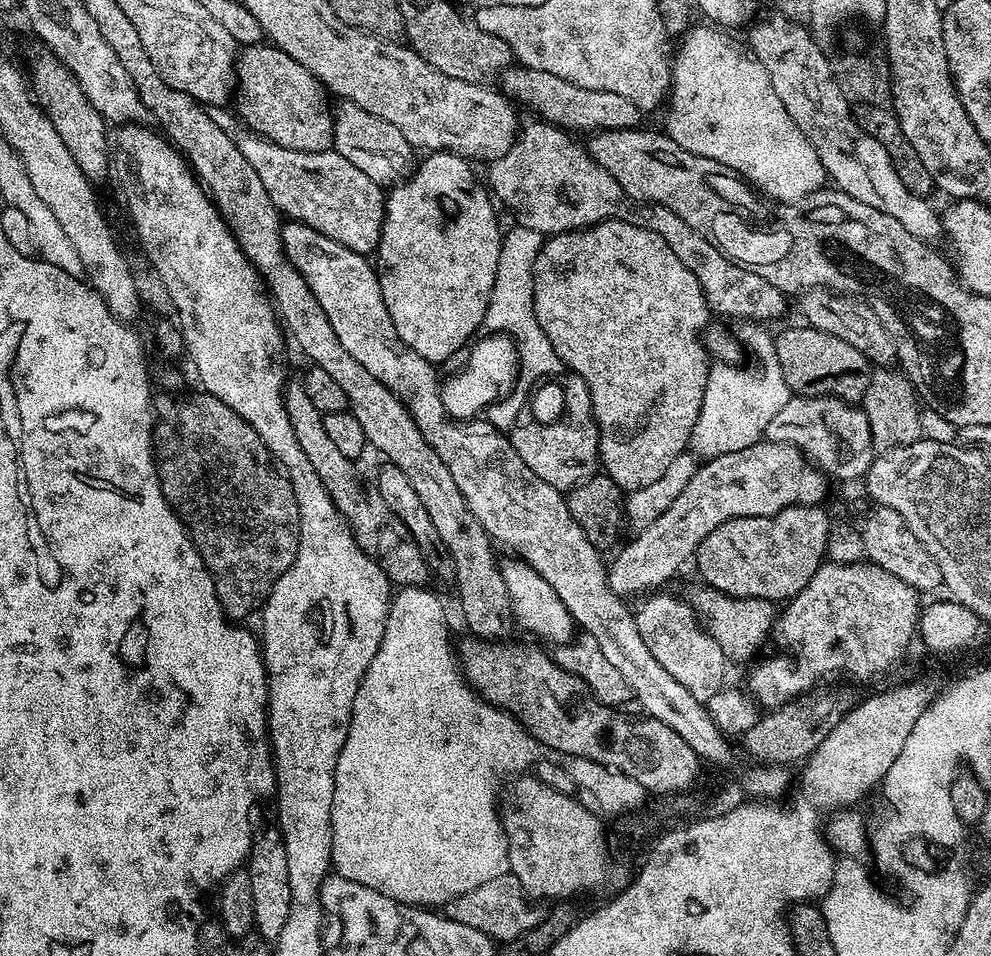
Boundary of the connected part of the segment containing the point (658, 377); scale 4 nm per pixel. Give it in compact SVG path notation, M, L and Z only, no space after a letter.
M604 220L600 224L591 224L588 228L577 228L574 232L557 232L545 239L534 262L534 314L538 318L538 326L542 326L546 338L550 338L561 365L565 369L573 368L571 371L584 379L590 390L592 413L600 431L600 462L603 471L625 493L642 490L642 486L658 482L658 478L666 474L670 462L674 462L674 458L678 458L678 454L689 447L691 431L698 421L706 391L710 353L702 339L702 333L709 327L710 309L698 278L694 278L694 274L686 270L686 265L674 255L670 246L666 246L666 241L658 238L658 234L654 234L649 228L639 228L624 220Z

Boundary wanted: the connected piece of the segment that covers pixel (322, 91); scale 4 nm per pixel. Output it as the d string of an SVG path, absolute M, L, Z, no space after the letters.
M271 43L250 44L239 49L236 58L236 83L234 105L236 104L237 109L235 108L235 111L239 119L257 136L263 136L273 144L299 152L326 152L332 148L334 116L330 108L328 112L329 93L320 79L306 66L302 66L302 62L298 62L293 56Z

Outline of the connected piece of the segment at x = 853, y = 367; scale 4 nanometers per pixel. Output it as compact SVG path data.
M803 327L777 331L774 336L778 366L790 392L797 396L836 396L845 402L863 401L874 371L870 361L842 338L826 334L826 330Z

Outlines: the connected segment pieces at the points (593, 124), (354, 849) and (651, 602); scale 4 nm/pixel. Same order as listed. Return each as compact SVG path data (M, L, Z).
M509 66L501 71L498 78L500 82L504 81L502 88L505 93L533 108L541 121L557 128L591 134L601 128L640 128L642 124L640 108L622 98L622 94L610 94L610 90L586 90L586 86L574 86L574 82L566 82L566 78L546 74L546 70L523 66Z
M404 586L393 595L382 646L374 656L374 662L370 662L354 698L350 730L334 770L332 807L332 868L348 880L370 886L400 904L413 906L447 906L462 894L470 894L470 890L478 890L478 886L486 886L486 882L494 882L499 876L509 875L508 835L504 832L502 818L498 813L500 771L504 768L500 760L512 760L519 752L521 758L529 762L535 761L538 756L536 739L526 734L520 721L512 713L488 703L465 680L454 640L452 644L448 637L448 616L444 613L444 604L430 589L428 586Z
M652 594L647 597L648 600L641 606L640 612L635 613L638 622L638 634L642 634L642 638L646 641L646 646L650 646L650 654L654 654L654 658L658 658L658 662L662 662L662 666L666 670L666 674L674 674L674 678L678 678L678 682L682 682L682 686L686 686L686 690L690 690L690 694L694 694L694 698L701 702L708 701L719 688L725 687L724 667L730 664L727 656L724 655L722 646L714 640L708 629L704 627L697 609L692 608L684 600L679 600L676 596L656 596L660 594Z

